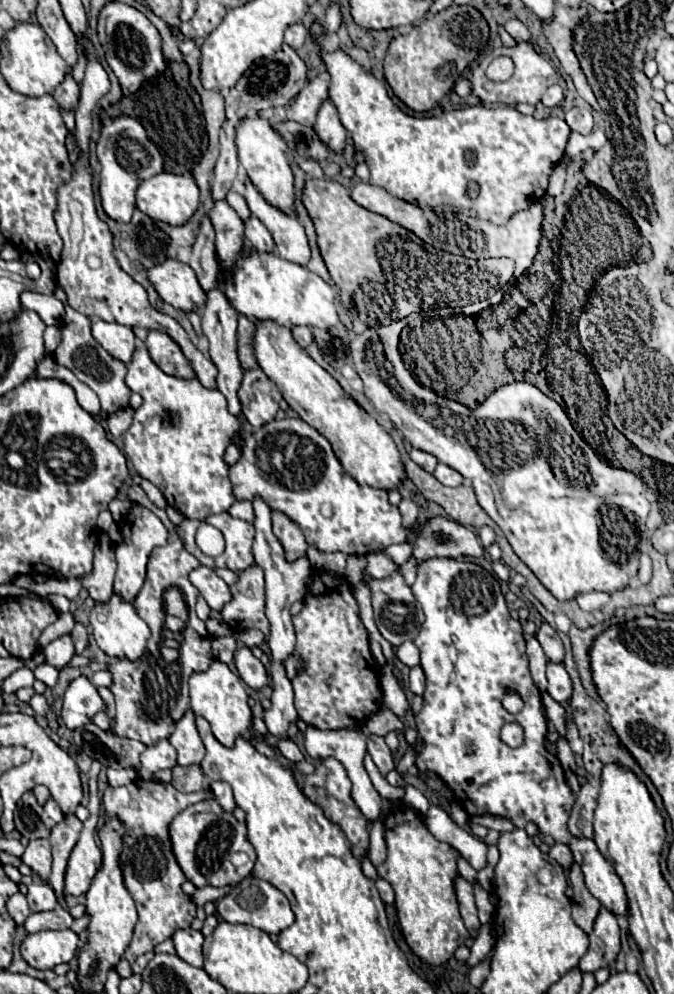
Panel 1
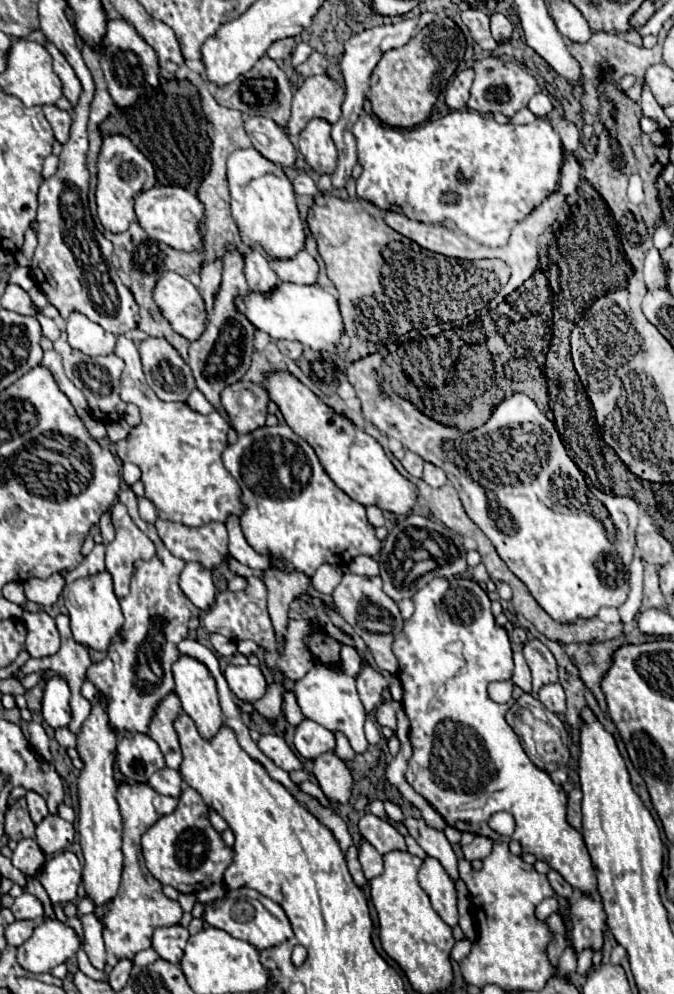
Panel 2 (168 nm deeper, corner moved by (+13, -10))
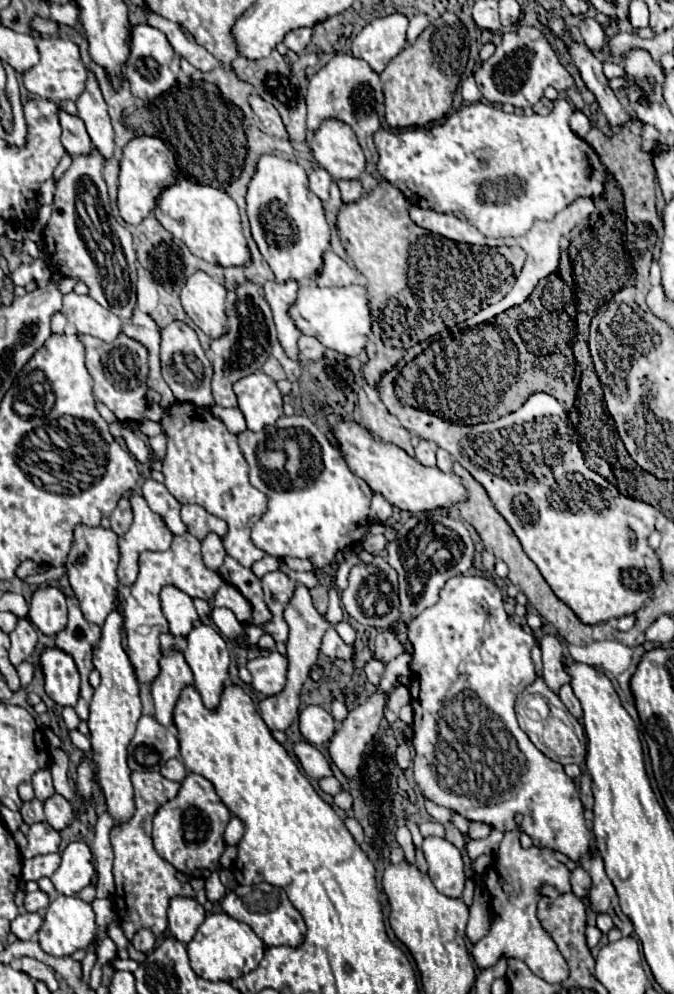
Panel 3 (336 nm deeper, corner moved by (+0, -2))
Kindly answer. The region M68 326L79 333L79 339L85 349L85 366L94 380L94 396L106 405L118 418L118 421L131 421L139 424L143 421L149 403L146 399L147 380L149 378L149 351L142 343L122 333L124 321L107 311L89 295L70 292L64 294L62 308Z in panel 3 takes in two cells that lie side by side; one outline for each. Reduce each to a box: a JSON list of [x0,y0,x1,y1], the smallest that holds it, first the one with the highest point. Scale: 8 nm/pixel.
[[62,292,124,343],[79,333,149,421]]

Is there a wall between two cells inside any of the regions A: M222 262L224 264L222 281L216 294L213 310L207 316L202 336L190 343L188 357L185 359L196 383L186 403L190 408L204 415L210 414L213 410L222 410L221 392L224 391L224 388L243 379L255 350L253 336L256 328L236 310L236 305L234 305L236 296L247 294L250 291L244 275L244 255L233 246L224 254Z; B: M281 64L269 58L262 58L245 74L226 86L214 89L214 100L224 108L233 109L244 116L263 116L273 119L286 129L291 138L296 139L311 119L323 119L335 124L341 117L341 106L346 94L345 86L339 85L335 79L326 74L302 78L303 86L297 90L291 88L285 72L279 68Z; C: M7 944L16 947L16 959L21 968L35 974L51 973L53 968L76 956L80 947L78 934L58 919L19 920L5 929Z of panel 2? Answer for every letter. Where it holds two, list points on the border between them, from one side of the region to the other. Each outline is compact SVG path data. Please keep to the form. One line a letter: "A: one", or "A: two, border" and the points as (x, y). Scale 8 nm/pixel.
A: two, border (195, 385), (205, 397), (214, 409)
B: two, border (293, 89), (290, 116), (286, 127)
C: two, border (39, 922), (30, 936), (16, 947)

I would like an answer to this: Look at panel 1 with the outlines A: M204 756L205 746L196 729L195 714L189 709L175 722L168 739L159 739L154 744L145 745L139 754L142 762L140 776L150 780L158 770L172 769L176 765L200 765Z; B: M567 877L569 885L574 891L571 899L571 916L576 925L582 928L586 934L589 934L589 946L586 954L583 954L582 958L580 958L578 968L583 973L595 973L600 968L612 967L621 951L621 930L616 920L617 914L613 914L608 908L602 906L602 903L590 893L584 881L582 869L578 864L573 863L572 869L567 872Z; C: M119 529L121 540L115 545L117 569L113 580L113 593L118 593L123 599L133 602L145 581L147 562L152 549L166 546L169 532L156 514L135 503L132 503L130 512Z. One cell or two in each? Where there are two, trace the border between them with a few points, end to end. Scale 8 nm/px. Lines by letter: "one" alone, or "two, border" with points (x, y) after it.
A: two, border (168, 739), (176, 752), (177, 764)
B: two, border (601, 905), (594, 918), (590, 934)
C: one

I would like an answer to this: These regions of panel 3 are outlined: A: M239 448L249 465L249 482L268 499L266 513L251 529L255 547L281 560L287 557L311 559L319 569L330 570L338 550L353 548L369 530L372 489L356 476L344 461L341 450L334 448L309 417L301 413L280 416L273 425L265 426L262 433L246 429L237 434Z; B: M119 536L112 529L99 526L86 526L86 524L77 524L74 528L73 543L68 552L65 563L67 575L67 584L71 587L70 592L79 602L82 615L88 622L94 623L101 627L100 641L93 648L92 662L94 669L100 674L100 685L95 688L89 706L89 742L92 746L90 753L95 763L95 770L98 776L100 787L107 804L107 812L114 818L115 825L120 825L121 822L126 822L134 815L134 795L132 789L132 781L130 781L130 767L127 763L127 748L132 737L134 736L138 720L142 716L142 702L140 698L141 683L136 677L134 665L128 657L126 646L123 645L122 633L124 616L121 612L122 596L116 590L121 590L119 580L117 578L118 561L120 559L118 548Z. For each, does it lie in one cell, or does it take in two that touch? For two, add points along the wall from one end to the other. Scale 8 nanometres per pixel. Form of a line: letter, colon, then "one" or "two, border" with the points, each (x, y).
A: one
B: two, border (119, 595), (114, 600), (114, 607), (105, 617), (101, 627)

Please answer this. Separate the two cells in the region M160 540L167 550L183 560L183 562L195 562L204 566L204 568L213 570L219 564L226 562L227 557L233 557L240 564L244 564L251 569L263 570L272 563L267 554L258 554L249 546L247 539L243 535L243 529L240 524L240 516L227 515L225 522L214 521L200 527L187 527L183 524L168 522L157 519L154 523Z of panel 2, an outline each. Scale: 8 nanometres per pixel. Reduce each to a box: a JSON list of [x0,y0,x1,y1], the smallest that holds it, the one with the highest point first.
[[225,515,272,570],[154,519,230,571]]

